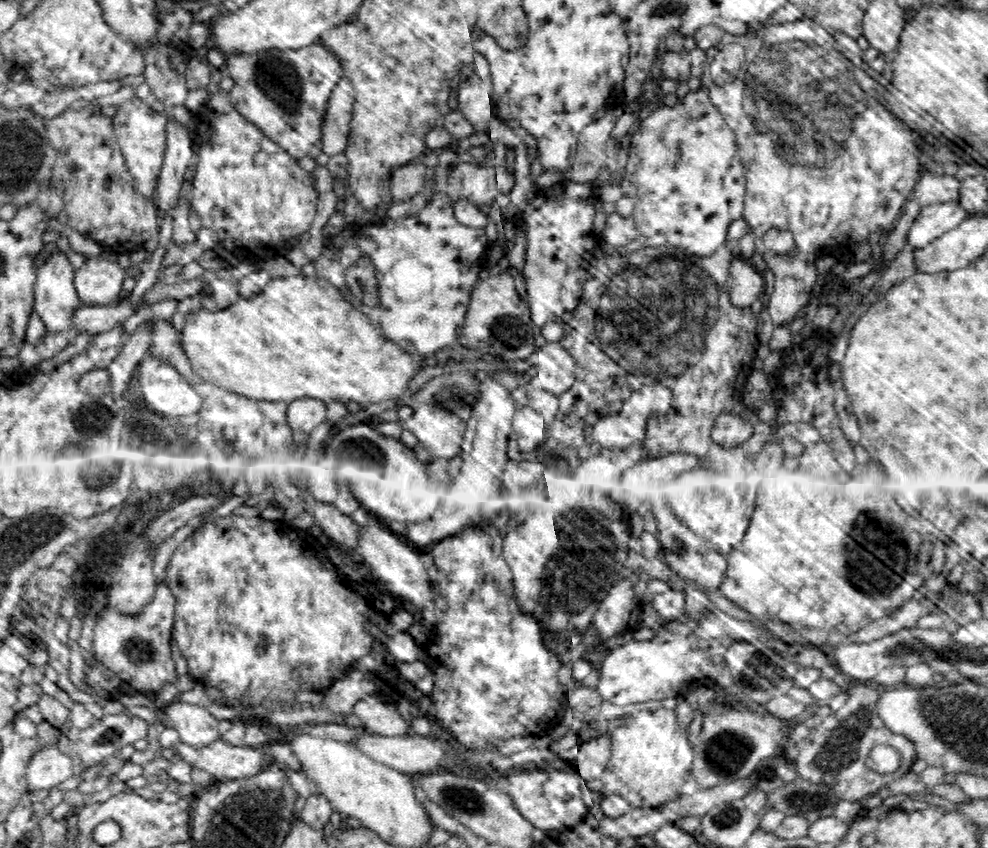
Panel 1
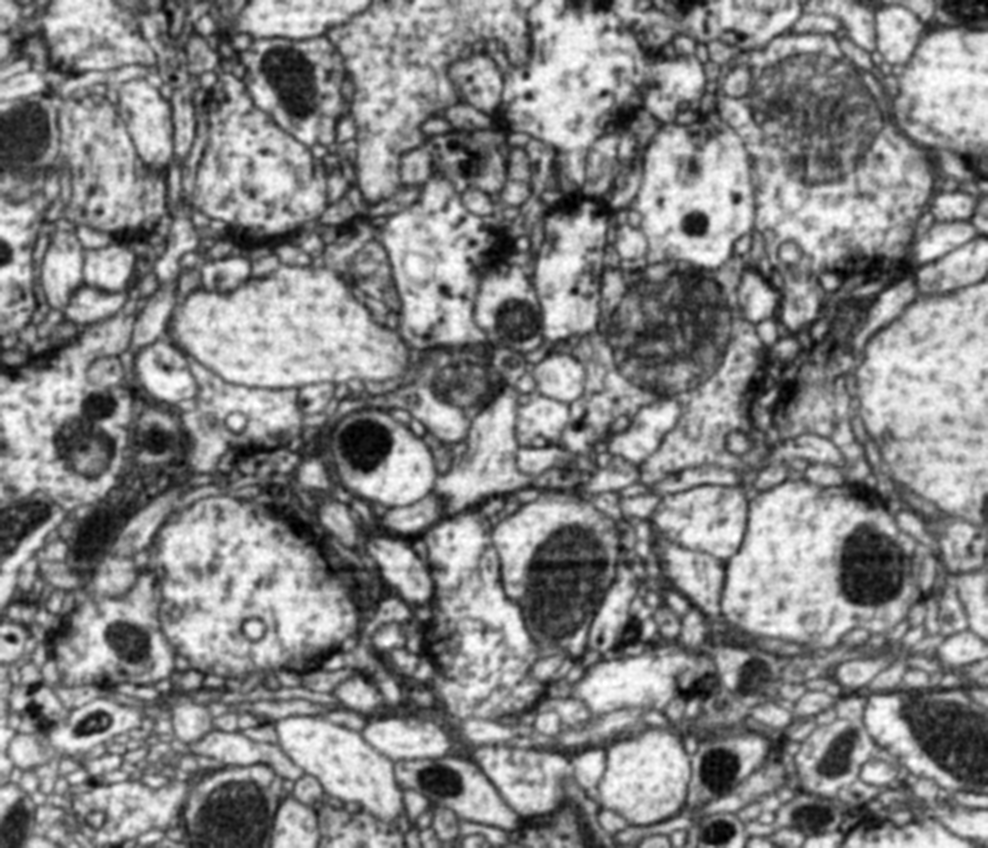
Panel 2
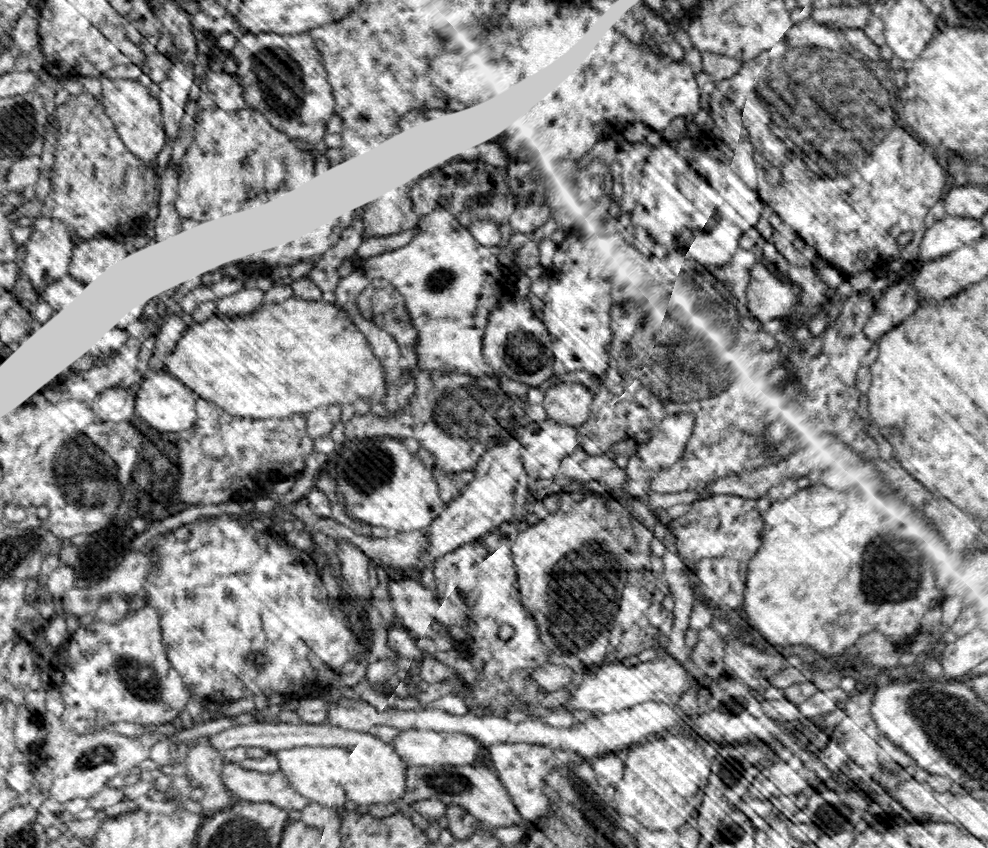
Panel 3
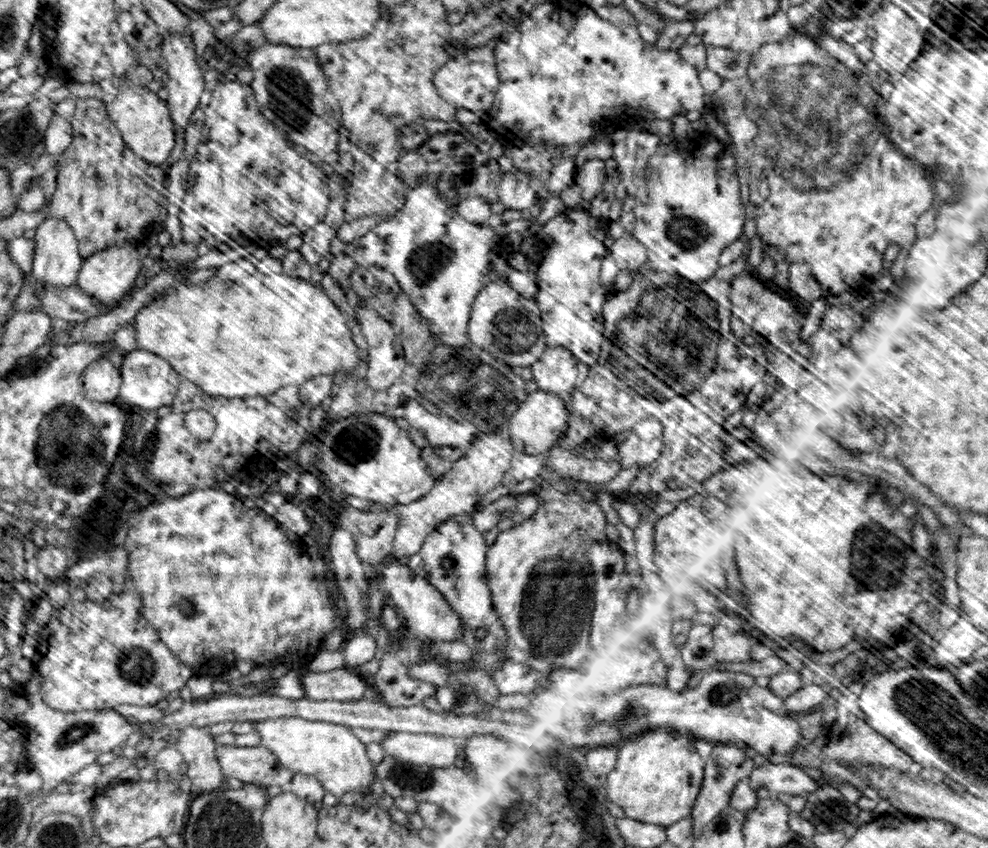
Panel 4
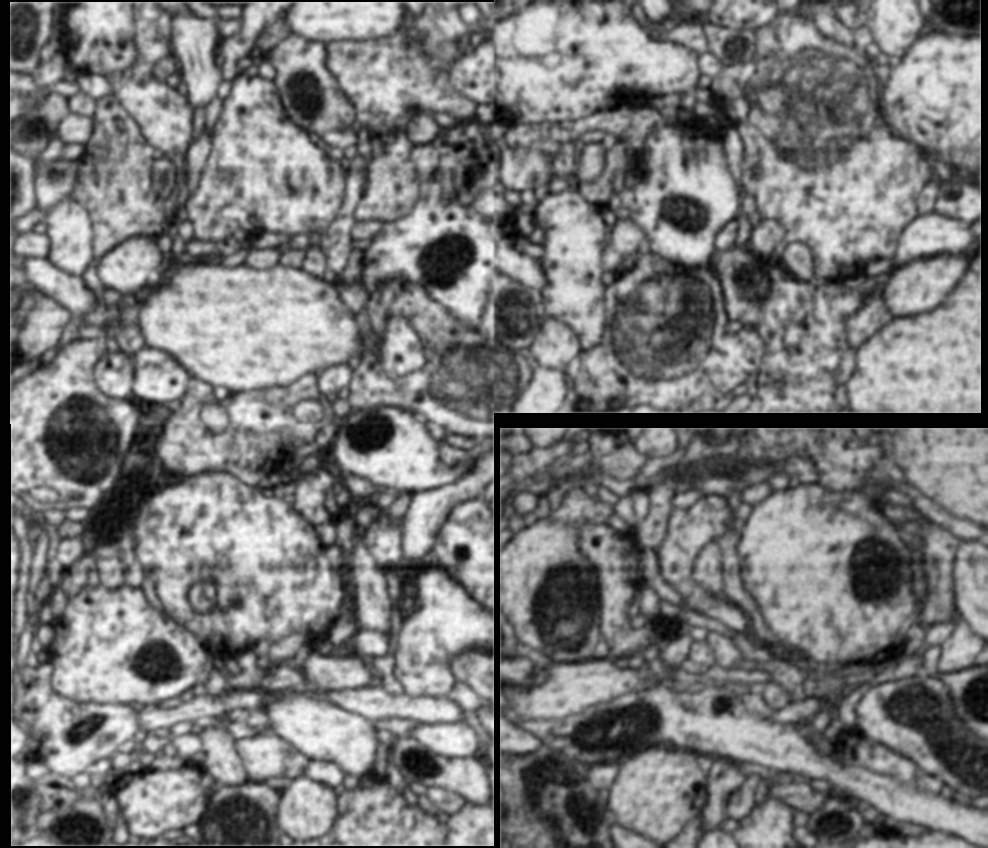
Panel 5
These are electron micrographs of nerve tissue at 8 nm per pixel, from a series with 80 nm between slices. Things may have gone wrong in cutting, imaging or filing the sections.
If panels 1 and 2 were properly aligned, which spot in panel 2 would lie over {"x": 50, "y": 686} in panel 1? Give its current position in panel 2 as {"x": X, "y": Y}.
{"x": 39, "y": 672}

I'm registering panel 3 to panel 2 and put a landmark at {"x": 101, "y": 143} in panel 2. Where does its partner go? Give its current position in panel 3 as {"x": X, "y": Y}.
{"x": 89, "y": 143}

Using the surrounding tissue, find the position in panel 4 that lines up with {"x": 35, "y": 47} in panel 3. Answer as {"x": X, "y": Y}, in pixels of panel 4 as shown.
{"x": 40, "y": 54}

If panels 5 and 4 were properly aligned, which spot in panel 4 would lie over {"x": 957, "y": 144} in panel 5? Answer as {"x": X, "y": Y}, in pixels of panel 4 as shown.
{"x": 960, "y": 163}

